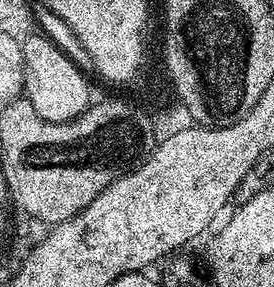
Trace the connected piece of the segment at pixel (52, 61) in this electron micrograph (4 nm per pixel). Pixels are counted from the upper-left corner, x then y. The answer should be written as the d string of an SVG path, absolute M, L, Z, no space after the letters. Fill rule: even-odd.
M46 35L40 39L28 40L27 76L23 83L25 98L49 122L65 123L77 118L92 103L93 97L87 89L83 72Z

